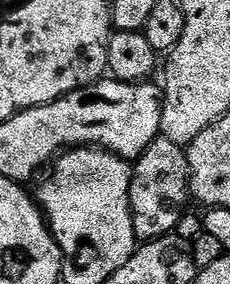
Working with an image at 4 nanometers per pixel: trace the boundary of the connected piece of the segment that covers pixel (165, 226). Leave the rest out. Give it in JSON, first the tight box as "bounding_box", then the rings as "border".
{"bounding_box":[130,137,191,243],"border":[[[164,137],[155,138],[152,144],[136,159],[130,175],[130,207],[132,208],[132,224],[134,225],[134,237],[139,243],[151,242],[162,238],[165,234],[175,233],[182,219],[187,213],[186,201],[191,201],[190,192],[190,160],[187,151],[183,147],[172,144],[172,140]]]}

